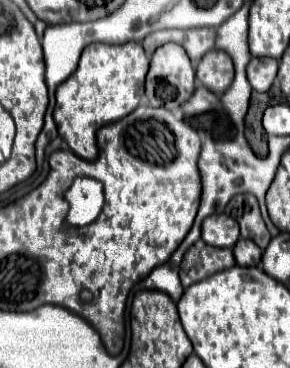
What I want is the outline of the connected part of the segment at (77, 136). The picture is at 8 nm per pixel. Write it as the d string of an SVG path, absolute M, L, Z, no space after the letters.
M126 42L120 46L90 44L84 48L76 72L58 86L54 108L58 134L68 142L74 154L84 160L94 160L98 156L98 128L128 116L138 106L140 96L144 94L148 62L140 42Z

